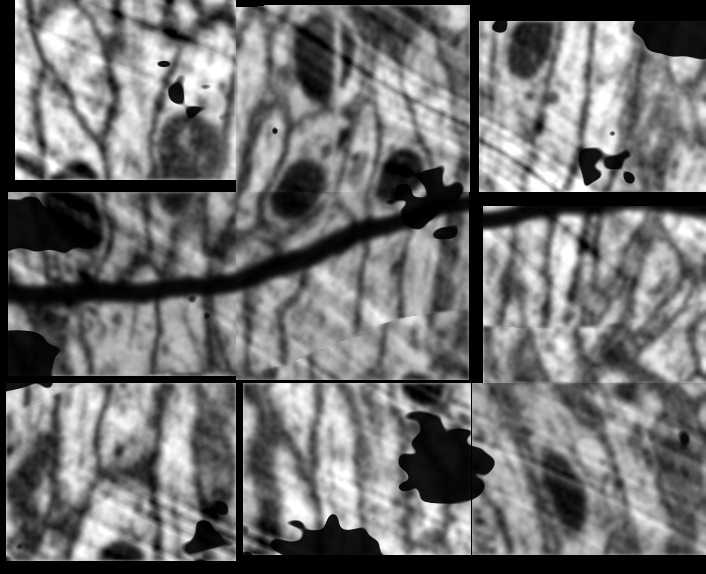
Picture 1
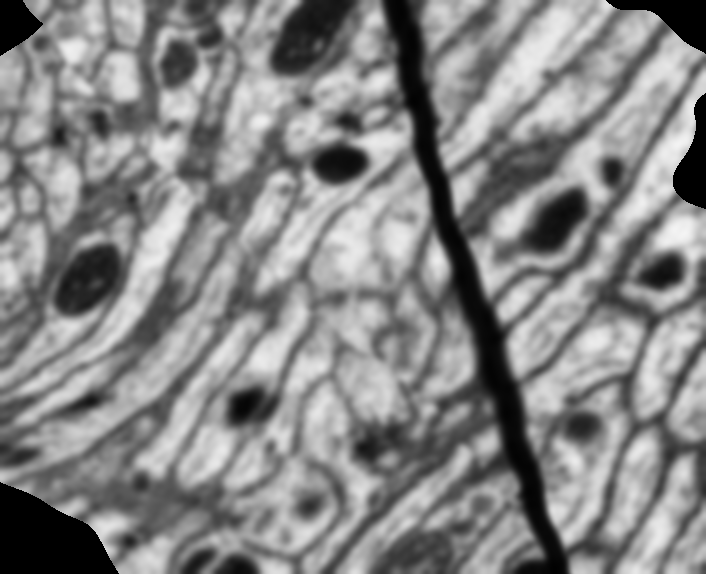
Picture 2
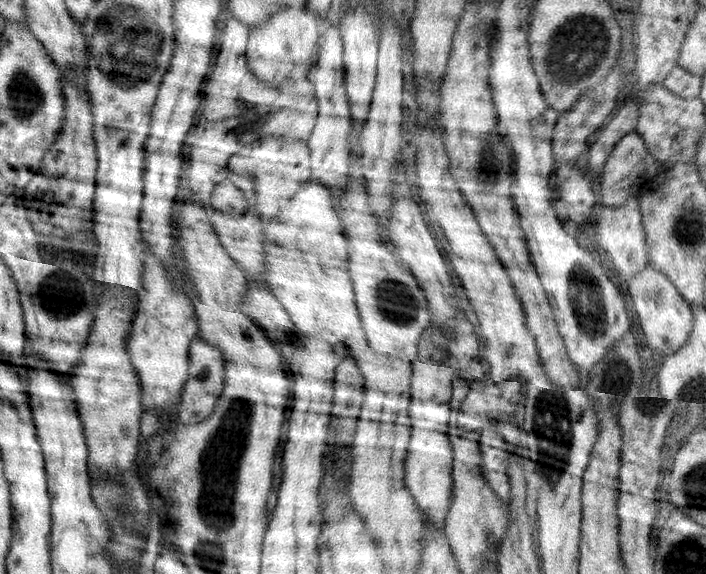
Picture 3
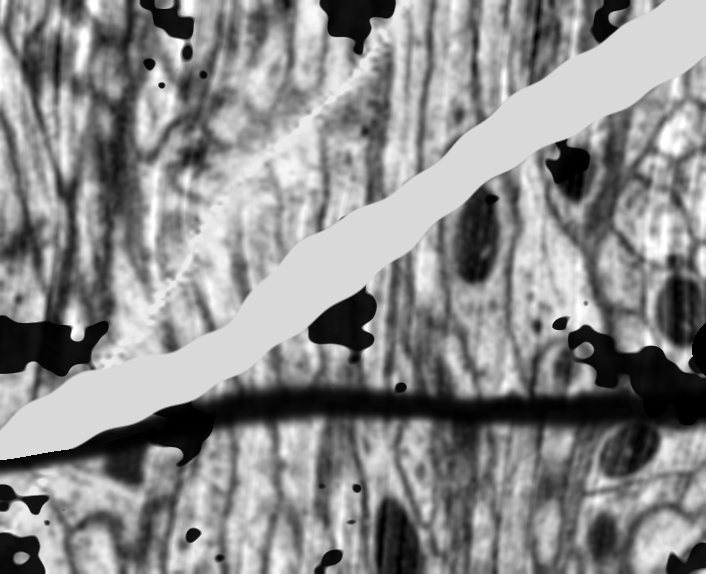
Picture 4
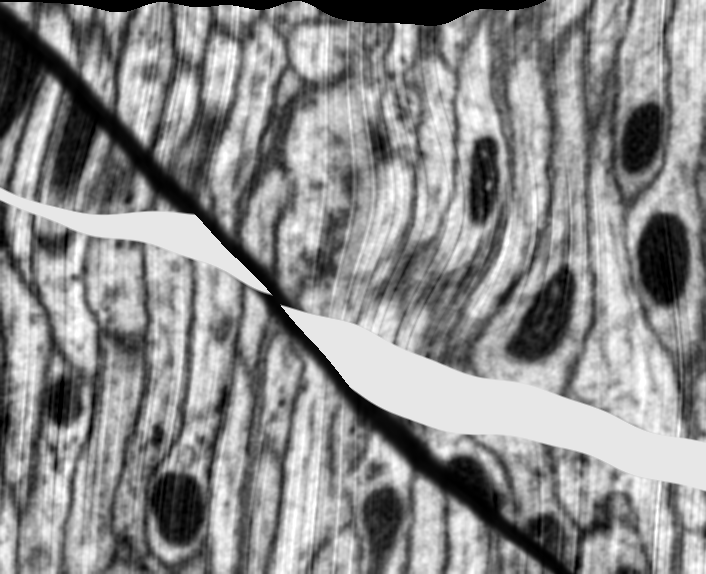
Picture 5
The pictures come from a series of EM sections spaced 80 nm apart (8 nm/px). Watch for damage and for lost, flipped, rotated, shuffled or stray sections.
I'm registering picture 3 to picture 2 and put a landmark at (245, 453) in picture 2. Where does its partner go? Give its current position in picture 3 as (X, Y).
(333, 42)

